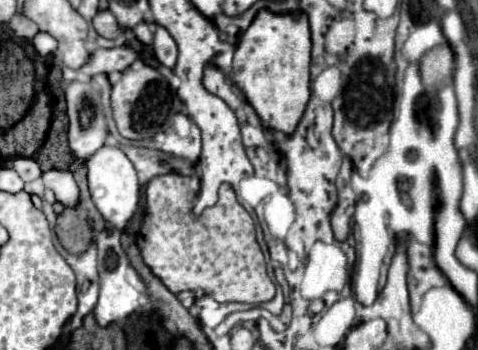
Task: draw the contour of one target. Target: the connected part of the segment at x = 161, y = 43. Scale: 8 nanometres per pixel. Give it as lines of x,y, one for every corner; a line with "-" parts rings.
157,27
157,31
155,31
153,51
155,51
155,57
157,57
157,61
161,65
165,65
169,69
175,67
175,61
177,61
177,45
175,45
173,37
163,27

